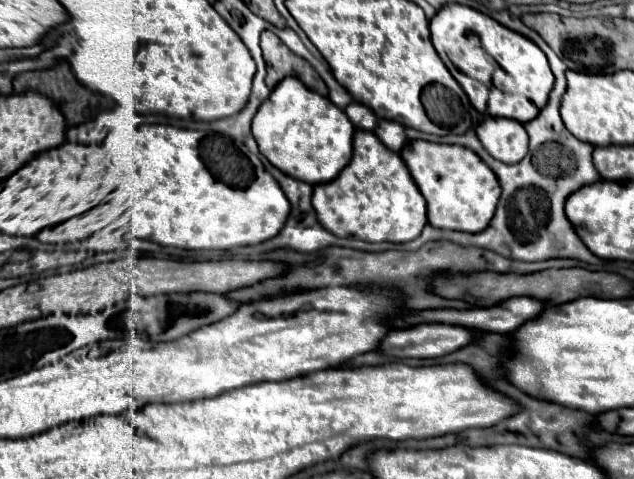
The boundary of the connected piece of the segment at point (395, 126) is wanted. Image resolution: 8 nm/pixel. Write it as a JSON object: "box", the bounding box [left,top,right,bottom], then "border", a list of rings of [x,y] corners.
{"box":[375,120,405,152],"border":[[[381,120],[375,130],[377,138],[391,150],[399,152],[401,146],[405,144],[405,126],[401,126],[399,122],[391,122],[391,120]]]}

